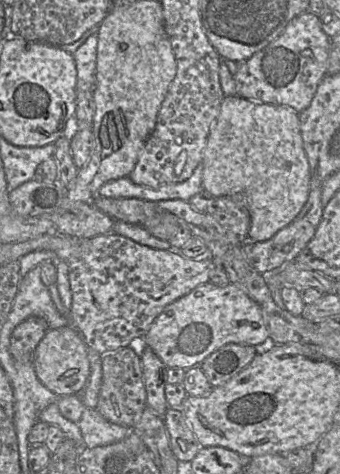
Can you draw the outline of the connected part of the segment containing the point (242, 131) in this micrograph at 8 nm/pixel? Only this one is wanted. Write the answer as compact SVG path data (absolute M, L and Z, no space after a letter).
M225 96L208 134L202 158L203 189L214 197L229 196L248 210L249 240L266 241L287 226L303 208L310 190L310 166L303 147L299 113L288 106Z

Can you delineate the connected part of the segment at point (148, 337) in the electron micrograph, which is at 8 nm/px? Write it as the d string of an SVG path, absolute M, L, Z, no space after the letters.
M203 283L188 294L167 305L153 321L143 336L145 346L150 347L168 368L188 369L200 365L211 353L228 343L259 345L269 336L265 318L260 306L241 289L230 283L219 286Z

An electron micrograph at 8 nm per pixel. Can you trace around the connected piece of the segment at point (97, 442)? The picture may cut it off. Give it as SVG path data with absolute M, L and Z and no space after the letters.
M85 408L77 423L82 433L83 447L95 448L123 440L131 428L106 420L95 408Z

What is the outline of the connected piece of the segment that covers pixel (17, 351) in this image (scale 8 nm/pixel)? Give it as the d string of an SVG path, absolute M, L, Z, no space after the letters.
M37 316L18 324L10 338L9 351L13 359L20 363L33 362L36 347L48 329L46 320Z

